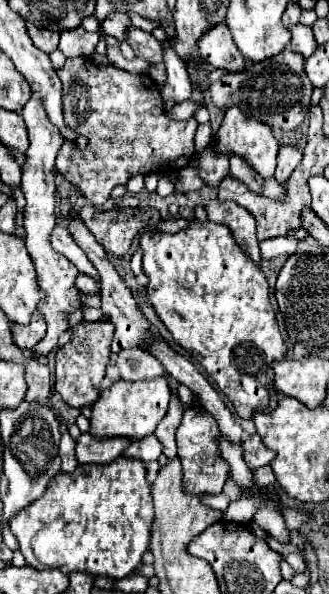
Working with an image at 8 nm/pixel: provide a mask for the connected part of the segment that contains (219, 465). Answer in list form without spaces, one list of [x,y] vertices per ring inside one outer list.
[[[187,408],[183,412],[181,424],[177,428],[177,456],[183,464],[183,482],[189,494],[219,494],[225,480],[229,478],[227,460],[223,460],[219,452],[215,452],[215,436],[221,436],[221,432],[211,414],[207,414],[205,410],[199,412],[199,408]]]

